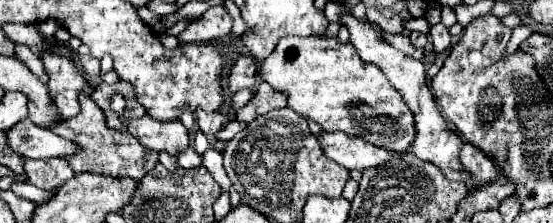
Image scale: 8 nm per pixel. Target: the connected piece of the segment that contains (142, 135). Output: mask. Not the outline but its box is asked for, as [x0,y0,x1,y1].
[122,115,190,155]

